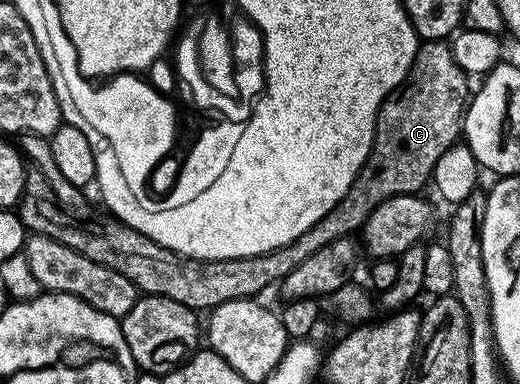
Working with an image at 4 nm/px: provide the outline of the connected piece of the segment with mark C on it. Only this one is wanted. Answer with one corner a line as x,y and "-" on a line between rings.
420,42
411,71
399,86
391,90
375,115
371,152
345,197
341,197
341,201
337,201
337,205
333,205
333,209
325,213
317,225
305,229
297,241
289,241
289,245
281,245
267,255
190,259
188,255
178,255
157,245
157,241
137,233
137,229
114,217
107,217
104,223
86,223
83,217
76,217
56,203
53,189
49,189
49,181
45,181
45,177
34,169
28,170
27,184
23,196
19,198
17,214
31,235
53,237
53,241
69,245
69,249
81,253
81,257
89,257
89,261
97,261
97,265
105,265
105,269
113,269
113,273
129,277
129,281
133,281
143,295
181,301
181,305
190,307
196,313
225,305
225,301
253,299
262,296
266,287
274,288
282,283
289,273
293,273
293,269
297,269
297,265
313,257
313,253
325,249
325,245
354,236
365,225
373,209
389,201
389,197
414,195
432,182
437,161
441,161
441,153
460,142
464,112
469,102
467,81
469,75
454,59
452,48
446,42

